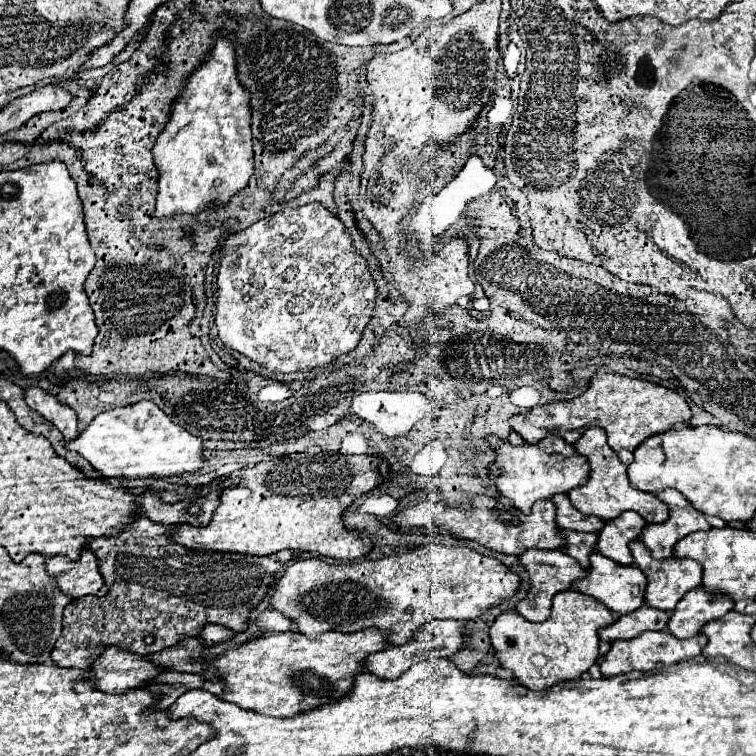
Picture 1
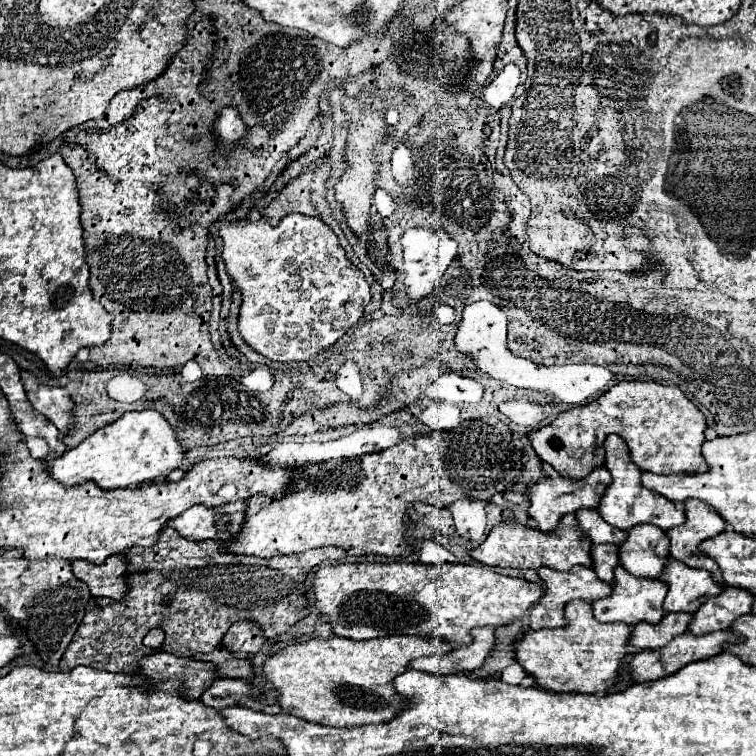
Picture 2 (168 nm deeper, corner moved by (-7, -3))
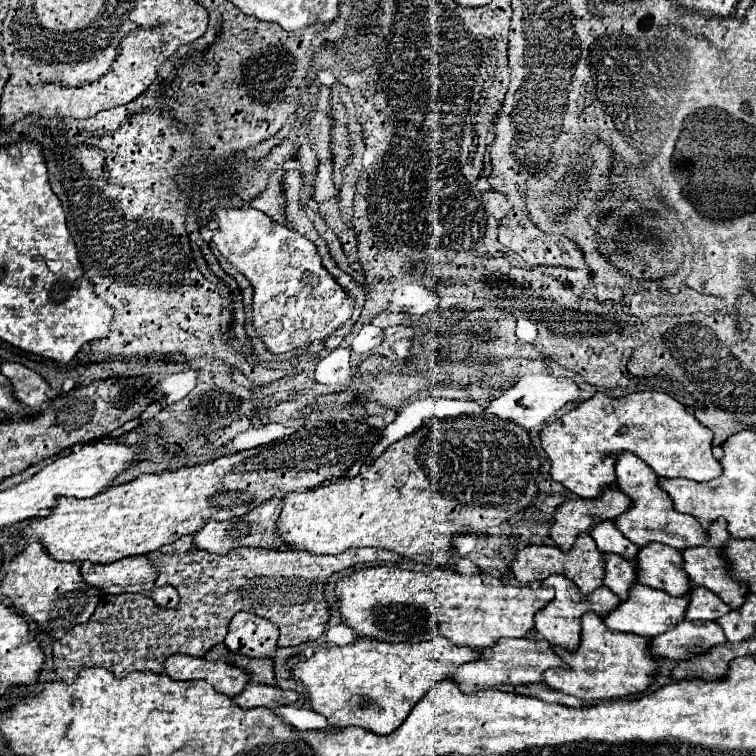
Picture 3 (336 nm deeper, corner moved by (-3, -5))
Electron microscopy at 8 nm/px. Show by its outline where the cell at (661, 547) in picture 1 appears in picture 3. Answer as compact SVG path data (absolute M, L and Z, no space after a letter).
M723 517L717 519L717 523L713 521L707 529L707 543L705 545L699 545L699 547L687 547L681 557L683 557L683 569L687 571L689 579L695 583L695 585L703 585L707 589L711 589L715 595L719 595L719 599L723 599L729 607L741 607L743 605L743 595L749 591L745 585L739 585L737 581L733 581L733 577L727 575L727 567L725 567L725 561L721 557L721 547L725 547L725 541L729 537L729 531L727 531L727 523Z

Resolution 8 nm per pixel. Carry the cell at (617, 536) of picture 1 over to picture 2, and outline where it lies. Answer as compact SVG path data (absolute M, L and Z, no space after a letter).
M637 525L619 547L621 565L635 577L659 579L669 561L667 533L655 525Z

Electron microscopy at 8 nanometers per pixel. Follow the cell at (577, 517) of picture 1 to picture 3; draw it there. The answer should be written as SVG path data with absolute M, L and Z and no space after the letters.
M603 521L603 523L593 525L589 535L595 539L601 553L619 553L631 561L631 559L635 559L635 551L639 551L639 547L635 547L635 543L631 543L625 535L621 535L617 531L613 521Z

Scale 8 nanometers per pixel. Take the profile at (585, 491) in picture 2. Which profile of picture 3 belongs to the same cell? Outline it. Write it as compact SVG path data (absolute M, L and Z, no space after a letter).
M603 487L597 499L573 499L561 503L555 509L553 525L549 527L549 537L557 543L561 551L569 551L575 543L575 537L581 531L589 531L591 525L599 521L611 521L621 515L631 505L625 493L619 489Z

